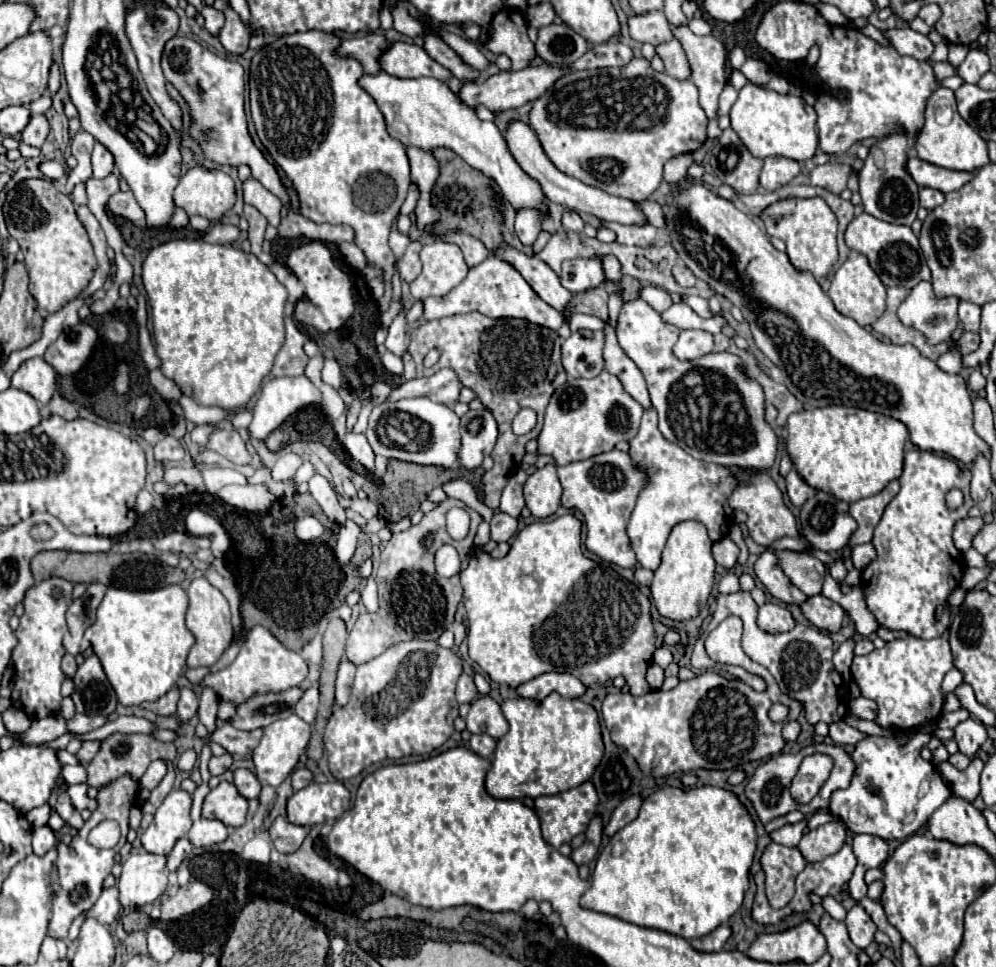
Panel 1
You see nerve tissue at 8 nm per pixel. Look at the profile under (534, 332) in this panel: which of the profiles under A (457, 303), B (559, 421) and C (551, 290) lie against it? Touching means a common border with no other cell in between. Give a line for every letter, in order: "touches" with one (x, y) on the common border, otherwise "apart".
A: touches (494, 318)
B: touches (546, 407)
C: apart

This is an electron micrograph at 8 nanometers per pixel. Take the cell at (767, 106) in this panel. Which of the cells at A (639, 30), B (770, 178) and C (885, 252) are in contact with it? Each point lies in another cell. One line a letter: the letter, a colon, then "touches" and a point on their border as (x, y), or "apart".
A: apart
B: touches (785, 157)
C: apart

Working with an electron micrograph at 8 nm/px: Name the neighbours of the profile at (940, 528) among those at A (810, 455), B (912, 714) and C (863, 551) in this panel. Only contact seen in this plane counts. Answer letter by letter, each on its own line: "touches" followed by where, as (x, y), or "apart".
A: touches (902, 463)
B: touches (925, 637)
C: touches (875, 554)

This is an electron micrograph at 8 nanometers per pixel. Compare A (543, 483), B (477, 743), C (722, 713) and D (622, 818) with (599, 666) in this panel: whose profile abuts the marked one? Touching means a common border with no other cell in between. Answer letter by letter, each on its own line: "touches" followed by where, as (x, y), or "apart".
A: touches (547, 518)
B: apart
C: touches (640, 695)
D: apart

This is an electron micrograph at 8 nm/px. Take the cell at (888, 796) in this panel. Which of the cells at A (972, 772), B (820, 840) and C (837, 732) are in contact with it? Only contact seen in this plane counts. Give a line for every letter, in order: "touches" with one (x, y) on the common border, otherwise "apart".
A: touches (944, 780)
B: touches (842, 822)
C: touches (858, 740)

